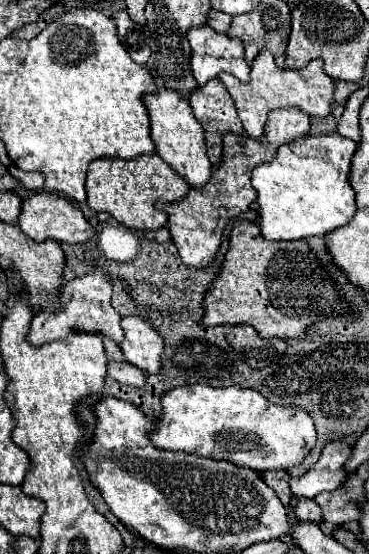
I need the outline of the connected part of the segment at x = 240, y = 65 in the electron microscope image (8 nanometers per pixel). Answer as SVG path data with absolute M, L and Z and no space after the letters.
M195 27L187 31L191 43L191 71L199 85L219 73L231 73L239 81L249 81L249 65L243 57L243 43L237 37L227 37L211 27Z

